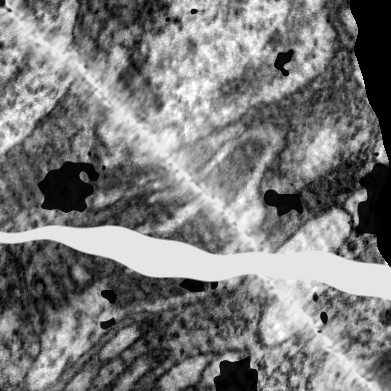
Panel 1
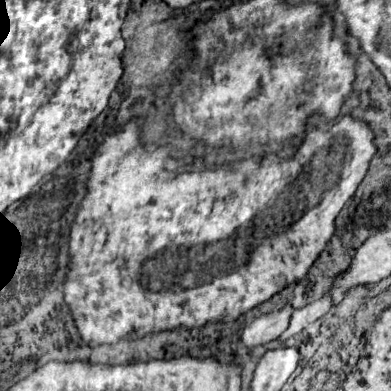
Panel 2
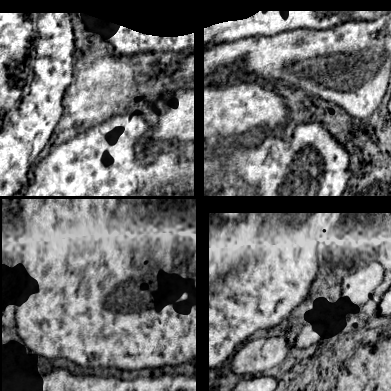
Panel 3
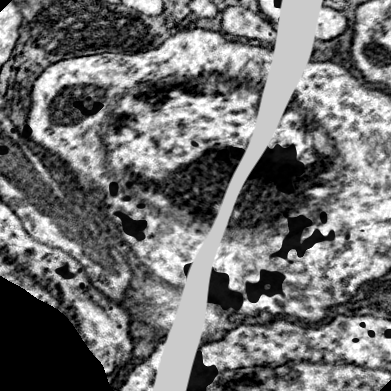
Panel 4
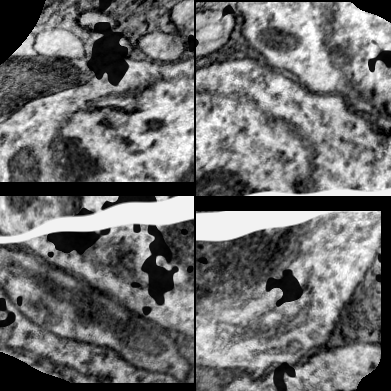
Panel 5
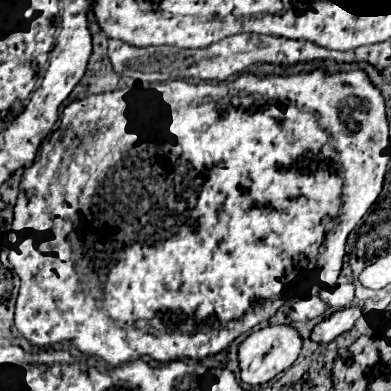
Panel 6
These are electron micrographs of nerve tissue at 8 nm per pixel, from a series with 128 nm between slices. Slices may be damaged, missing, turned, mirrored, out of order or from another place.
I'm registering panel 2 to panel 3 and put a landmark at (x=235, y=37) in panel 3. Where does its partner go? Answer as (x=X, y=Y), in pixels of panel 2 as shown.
(x=278, y=3)

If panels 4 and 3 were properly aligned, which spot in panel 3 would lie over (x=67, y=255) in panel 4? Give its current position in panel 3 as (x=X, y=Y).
(x=208, y=49)

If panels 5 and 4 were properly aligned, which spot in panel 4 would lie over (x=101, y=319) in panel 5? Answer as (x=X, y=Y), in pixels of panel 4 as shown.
(x=88, y=243)

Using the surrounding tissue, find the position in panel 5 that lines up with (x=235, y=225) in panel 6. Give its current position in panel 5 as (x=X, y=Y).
(x=164, y=146)

